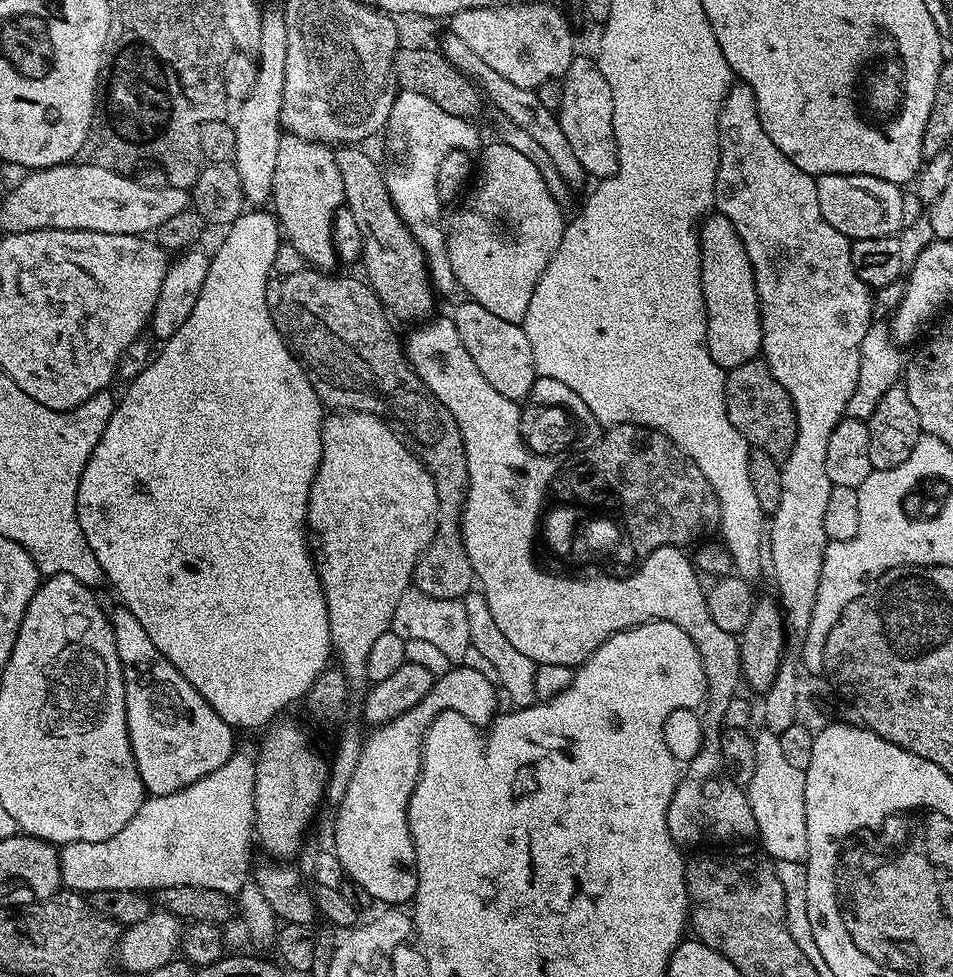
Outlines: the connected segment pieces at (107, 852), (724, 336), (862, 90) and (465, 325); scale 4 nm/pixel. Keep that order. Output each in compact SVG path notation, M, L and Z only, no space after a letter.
M241 750L233 751L232 757L214 774L198 778L190 786L165 796L148 796L144 804L106 842L70 842L59 849L61 878L65 889L87 894L98 890L130 890L151 893L166 886L206 886L206 890L222 890L222 894L236 898L250 883L248 871L252 868L252 844L254 848L254 782L256 760Z
M709 214L699 225L700 273L702 294L706 302L706 342L710 358L720 368L731 370L757 359L762 352L762 318L760 299L754 282L754 270L738 238L738 230L719 214Z
M875 27L867 35L857 38L854 58L858 58L855 75L852 75L850 90L850 112L864 127L886 134L888 128L900 119L905 102L904 55L896 36L886 27Z
M467 298L461 301L456 309L451 309L450 314L454 318L454 326L458 326L458 338L462 338L462 346L466 346L470 358L474 358L474 366L482 370L482 378L486 378L486 382L490 382L498 394L517 402L527 401L538 373L523 327L498 318L478 302Z

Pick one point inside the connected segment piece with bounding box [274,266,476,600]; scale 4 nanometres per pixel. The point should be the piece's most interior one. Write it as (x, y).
(337, 328)

